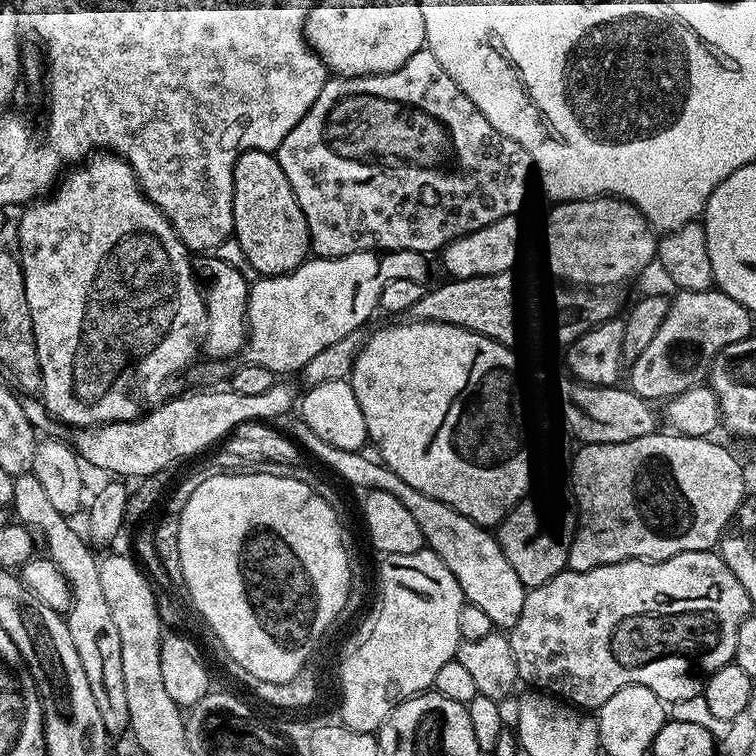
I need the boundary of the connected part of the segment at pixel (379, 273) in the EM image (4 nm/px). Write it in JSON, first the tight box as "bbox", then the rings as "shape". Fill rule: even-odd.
{"bbox":[243,250,429,374],"shape":[[[414,250],[393,252],[355,252],[345,256],[309,258],[298,265],[293,272],[281,276],[260,276],[251,281],[248,290],[248,339],[243,355],[249,364],[261,364],[266,370],[277,374],[299,373],[310,358],[315,358],[326,346],[346,338],[346,334],[359,332],[364,323],[377,311],[386,282],[394,278],[410,278],[414,282],[427,281],[429,257]]]}

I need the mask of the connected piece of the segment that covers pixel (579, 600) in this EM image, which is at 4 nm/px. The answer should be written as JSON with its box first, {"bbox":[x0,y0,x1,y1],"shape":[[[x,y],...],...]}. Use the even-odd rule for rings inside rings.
{"bbox":[507,551,754,710],"shape":[[[715,551],[683,552],[674,554],[665,560],[623,560],[606,566],[594,566],[590,570],[573,572],[565,570],[558,573],[550,582],[542,582],[542,586],[529,588],[525,594],[522,612],[516,624],[507,633],[510,650],[514,650],[516,675],[536,690],[543,690],[557,698],[563,698],[567,703],[576,705],[581,710],[598,710],[622,686],[637,684],[654,690],[658,699],[671,702],[682,698],[694,698],[704,691],[704,682],[722,666],[733,663],[736,658],[736,642],[738,640],[738,626],[747,616],[753,615],[754,601],[750,594],[746,594],[746,586],[734,578],[734,570],[726,566],[726,562]]]}

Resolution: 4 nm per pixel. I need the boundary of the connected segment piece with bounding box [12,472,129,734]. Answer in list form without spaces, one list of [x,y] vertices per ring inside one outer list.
[[[31,472],[21,473],[13,479],[12,501],[15,517],[29,529],[41,532],[48,548],[47,557],[55,562],[72,590],[72,605],[66,613],[70,638],[74,638],[74,650],[78,650],[82,670],[86,670],[90,694],[94,694],[94,703],[98,705],[98,710],[102,710],[102,722],[109,734],[127,733],[129,726],[126,681],[122,675],[122,642],[118,638],[114,618],[110,618],[110,606],[102,591],[100,560],[92,553],[93,545],[83,535],[80,537],[71,528],[71,521],[54,508],[38,478]]]

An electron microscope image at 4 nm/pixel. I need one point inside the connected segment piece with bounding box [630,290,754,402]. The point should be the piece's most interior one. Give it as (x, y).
(698, 325)

